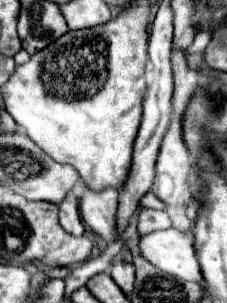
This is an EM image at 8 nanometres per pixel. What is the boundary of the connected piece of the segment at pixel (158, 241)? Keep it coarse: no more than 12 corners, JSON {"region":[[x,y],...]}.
{"region":[[187,230],[151,232],[141,254],[159,270],[205,284]]}

